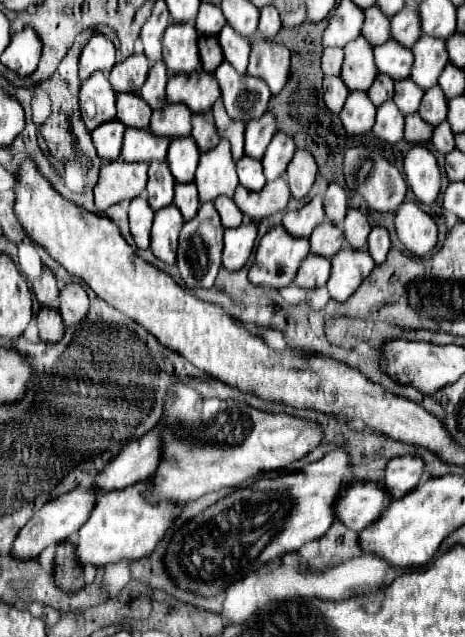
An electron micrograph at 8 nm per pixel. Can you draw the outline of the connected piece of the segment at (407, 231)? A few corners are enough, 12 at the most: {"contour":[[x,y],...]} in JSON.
{"contour":[[414,201],[396,209],[400,243],[416,257],[436,247],[438,227]]}

